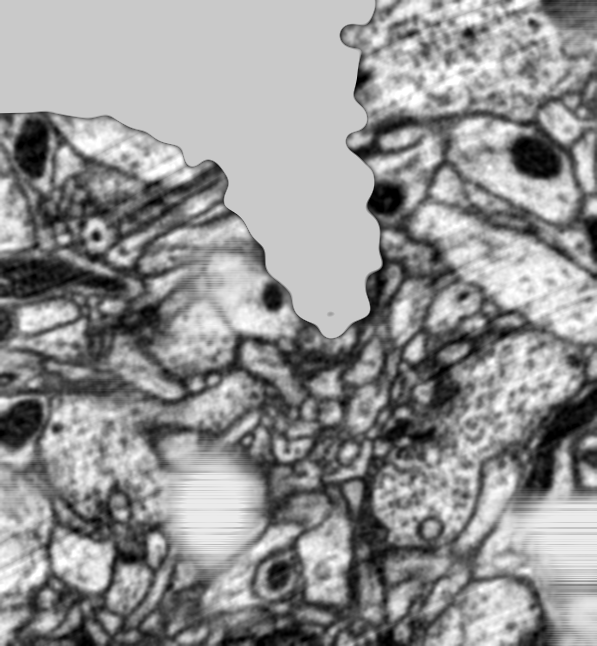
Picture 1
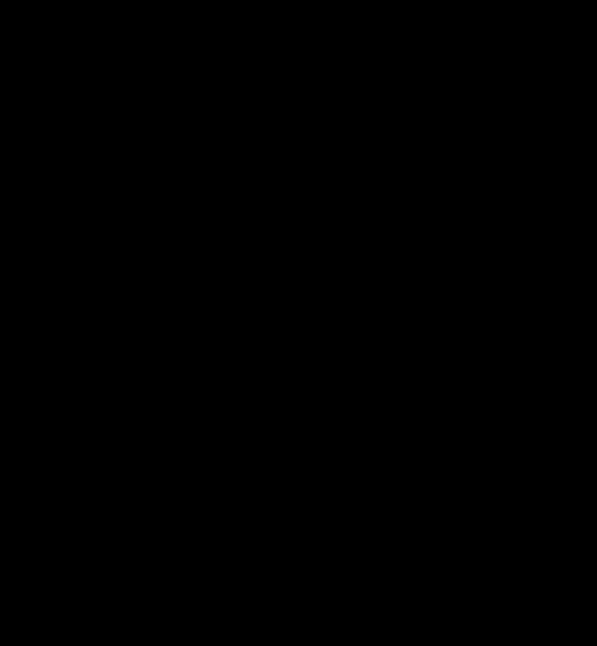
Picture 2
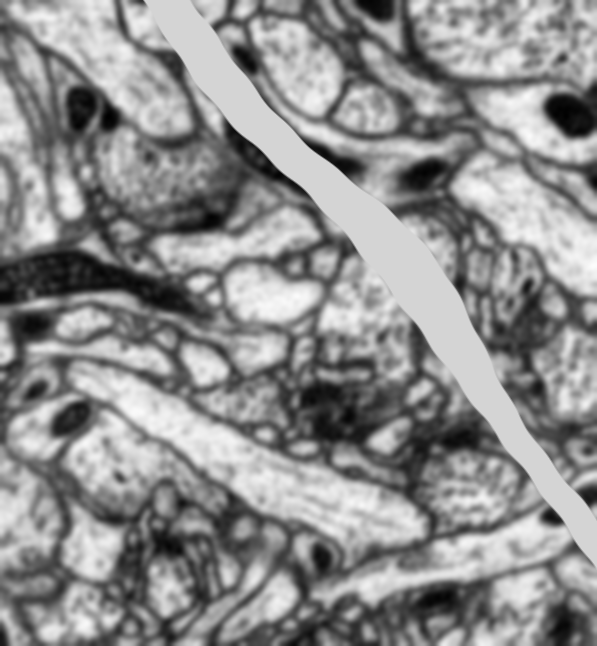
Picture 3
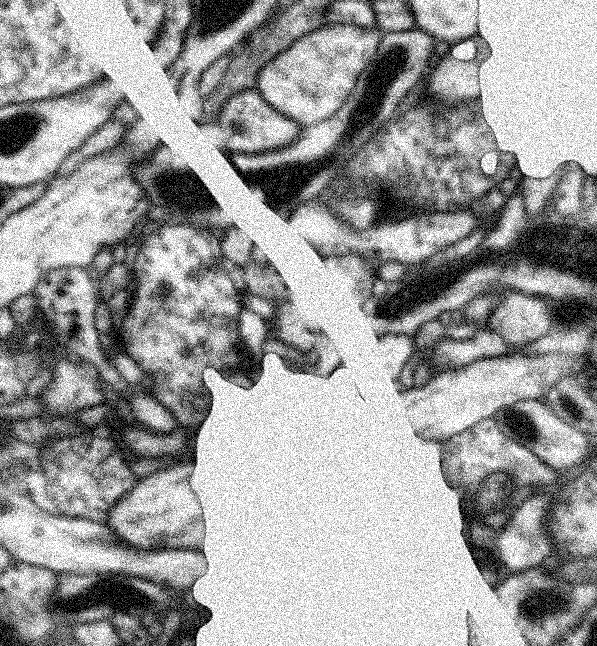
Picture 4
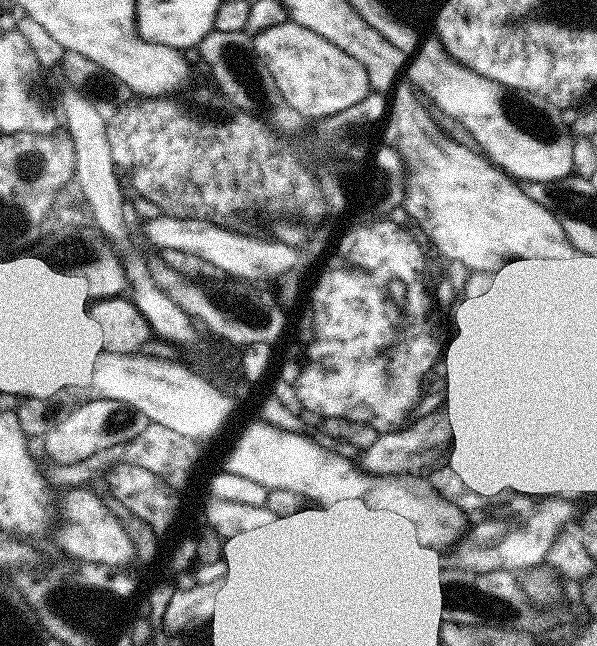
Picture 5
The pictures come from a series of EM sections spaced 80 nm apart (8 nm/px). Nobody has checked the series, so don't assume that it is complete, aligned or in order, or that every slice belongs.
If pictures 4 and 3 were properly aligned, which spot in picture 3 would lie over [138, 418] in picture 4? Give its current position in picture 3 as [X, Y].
[416, 437]

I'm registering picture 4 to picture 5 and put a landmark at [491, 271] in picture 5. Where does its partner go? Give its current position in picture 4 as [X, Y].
[67, 274]

